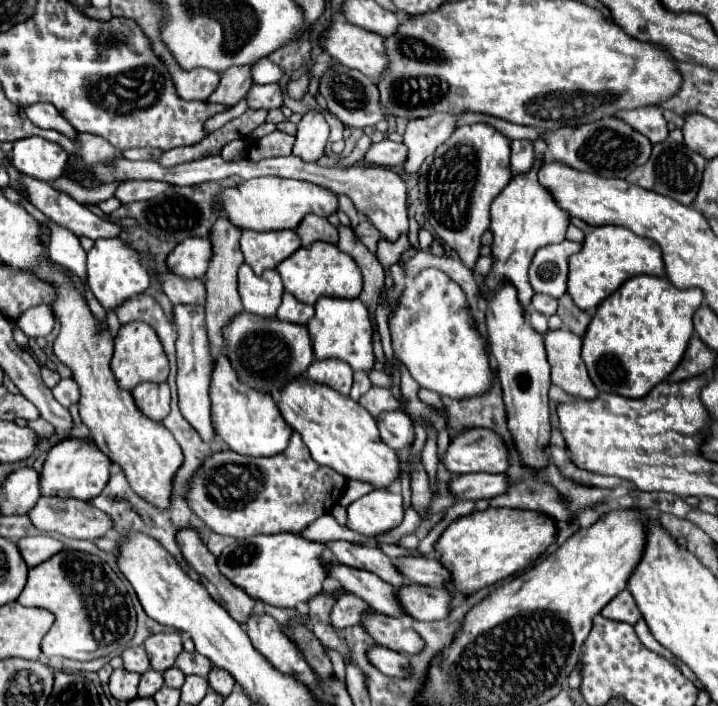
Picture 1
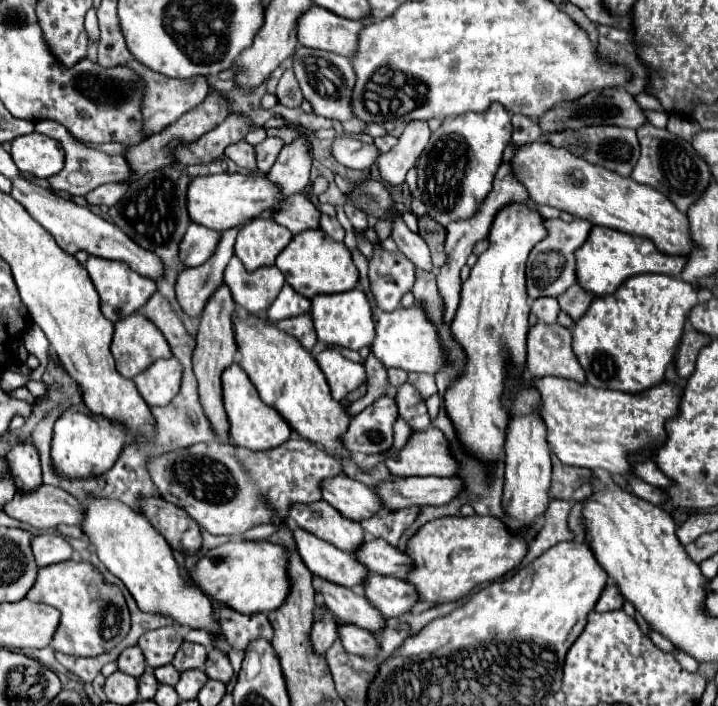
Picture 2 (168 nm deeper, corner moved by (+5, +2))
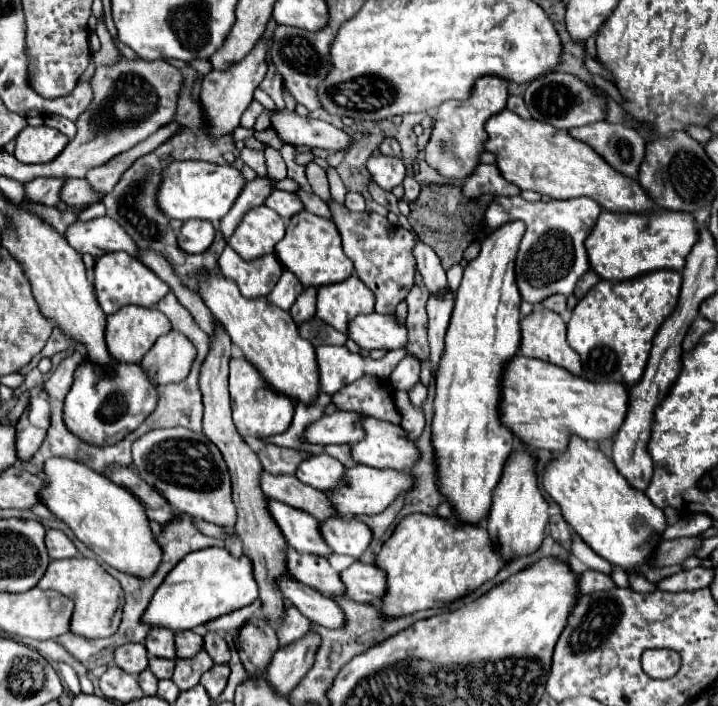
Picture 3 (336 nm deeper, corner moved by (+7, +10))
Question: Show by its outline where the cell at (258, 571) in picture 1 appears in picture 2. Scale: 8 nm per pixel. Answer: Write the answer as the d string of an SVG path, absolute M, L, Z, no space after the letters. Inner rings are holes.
M229 541L207 551L193 567L189 579L211 599L211 603L225 605L237 613L263 613L277 609L287 597L287 553L269 541Z

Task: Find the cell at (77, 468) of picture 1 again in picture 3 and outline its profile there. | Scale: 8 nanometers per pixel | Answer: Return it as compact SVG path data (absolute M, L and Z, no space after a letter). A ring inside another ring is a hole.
M89 361L77 367L71 391L65 397L63 421L65 427L89 445L115 445L127 433L135 431L143 419L155 409L157 387L147 379L141 365L117 363L113 377L101 377Z

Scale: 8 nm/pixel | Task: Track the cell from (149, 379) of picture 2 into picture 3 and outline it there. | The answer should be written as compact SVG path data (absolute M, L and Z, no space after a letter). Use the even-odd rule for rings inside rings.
M169 331L159 337L149 353L143 357L141 367L153 381L153 385L163 387L169 383L179 383L187 377L191 363L195 359L193 343L179 331Z

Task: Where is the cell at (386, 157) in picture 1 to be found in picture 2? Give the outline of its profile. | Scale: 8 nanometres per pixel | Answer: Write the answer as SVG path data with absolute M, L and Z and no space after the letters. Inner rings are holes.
M349 137L335 139L331 145L331 155L345 167L351 169L369 169L379 155L375 145L367 145Z

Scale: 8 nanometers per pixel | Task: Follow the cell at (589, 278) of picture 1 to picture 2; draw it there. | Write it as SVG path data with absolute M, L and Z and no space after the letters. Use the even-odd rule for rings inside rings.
M593 227L587 241L575 251L575 257L577 257L579 285L591 291L593 295L615 293L625 279L641 273L663 273L677 277L687 263L687 257L683 255L661 253L647 237L635 237L609 227Z

